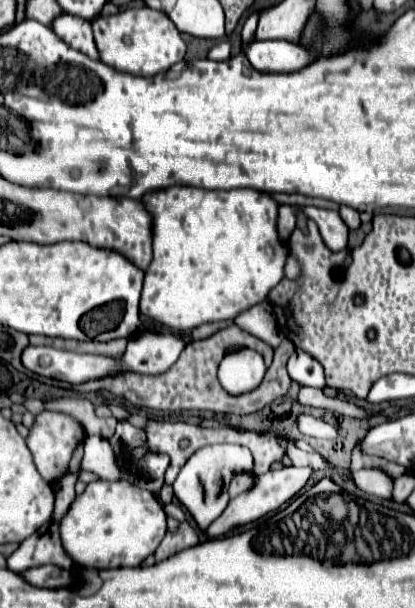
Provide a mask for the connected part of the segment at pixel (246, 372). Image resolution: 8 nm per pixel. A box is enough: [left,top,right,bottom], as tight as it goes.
[218,349,266,395]

